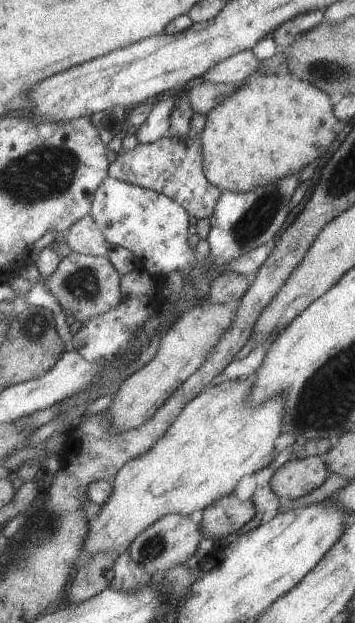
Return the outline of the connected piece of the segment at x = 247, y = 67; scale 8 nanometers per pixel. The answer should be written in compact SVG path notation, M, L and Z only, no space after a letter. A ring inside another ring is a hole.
M244 50L215 65L203 80L211 84L233 84L245 82L262 69L262 61L251 50Z

